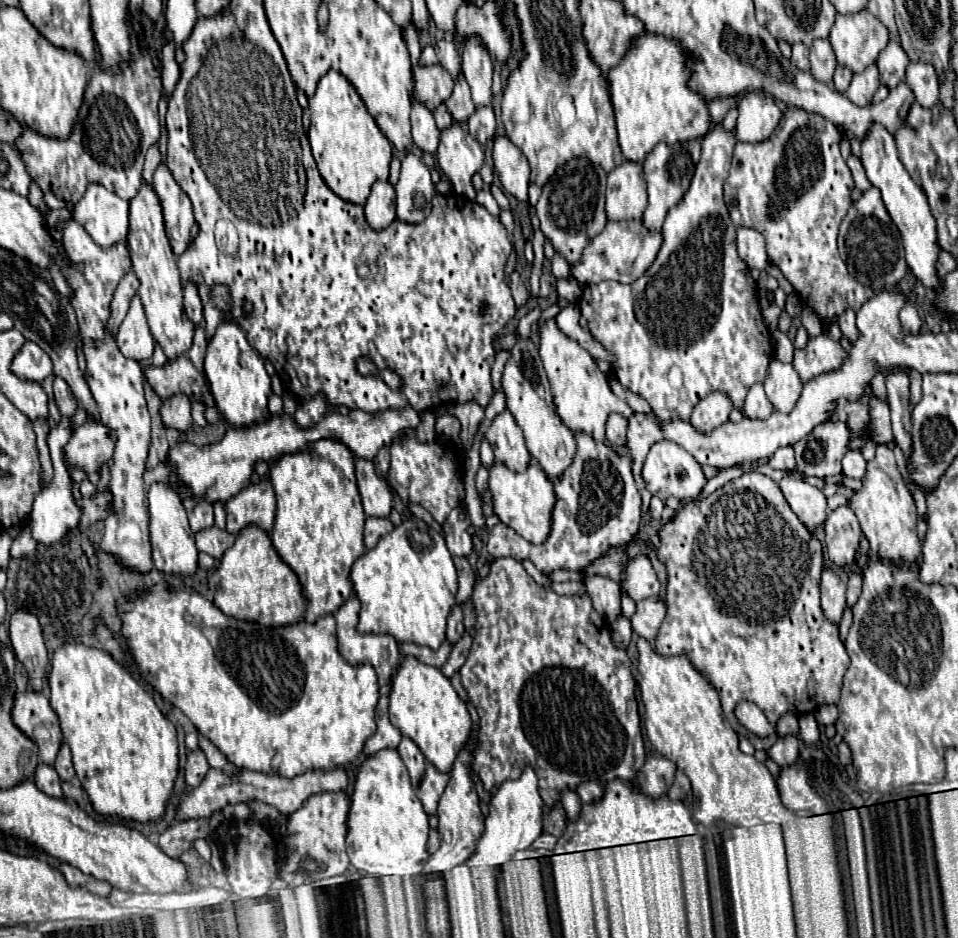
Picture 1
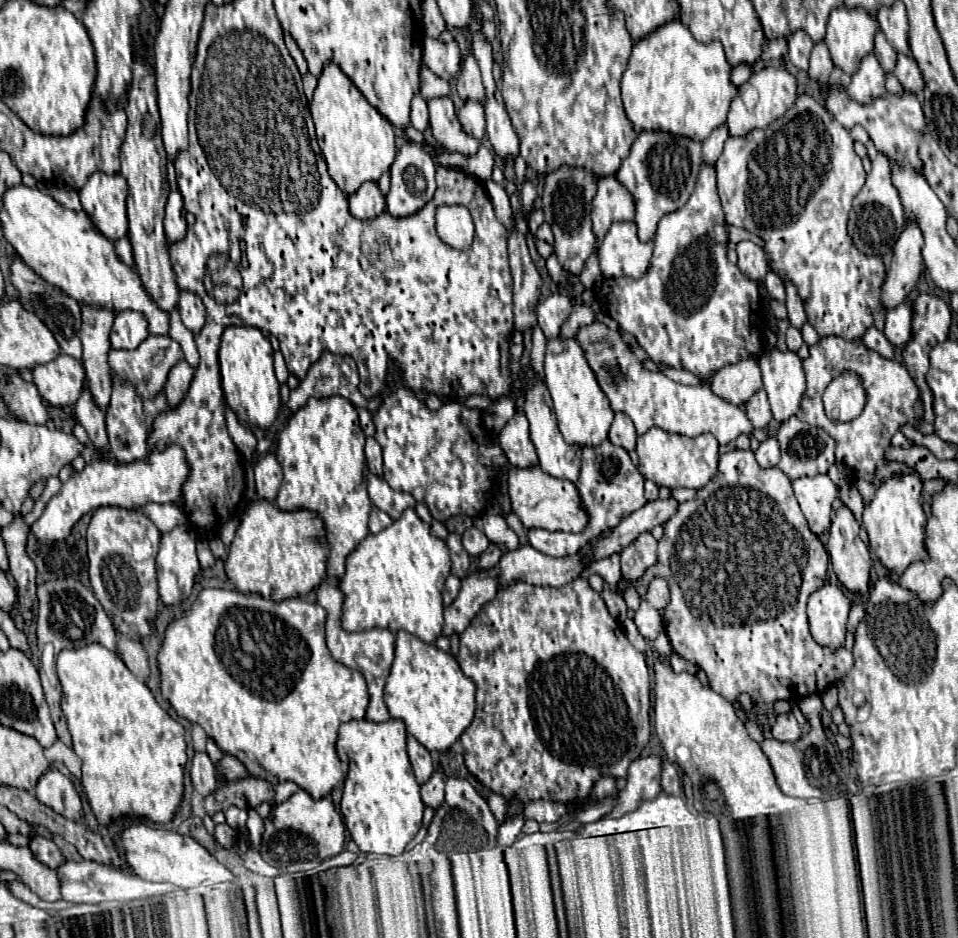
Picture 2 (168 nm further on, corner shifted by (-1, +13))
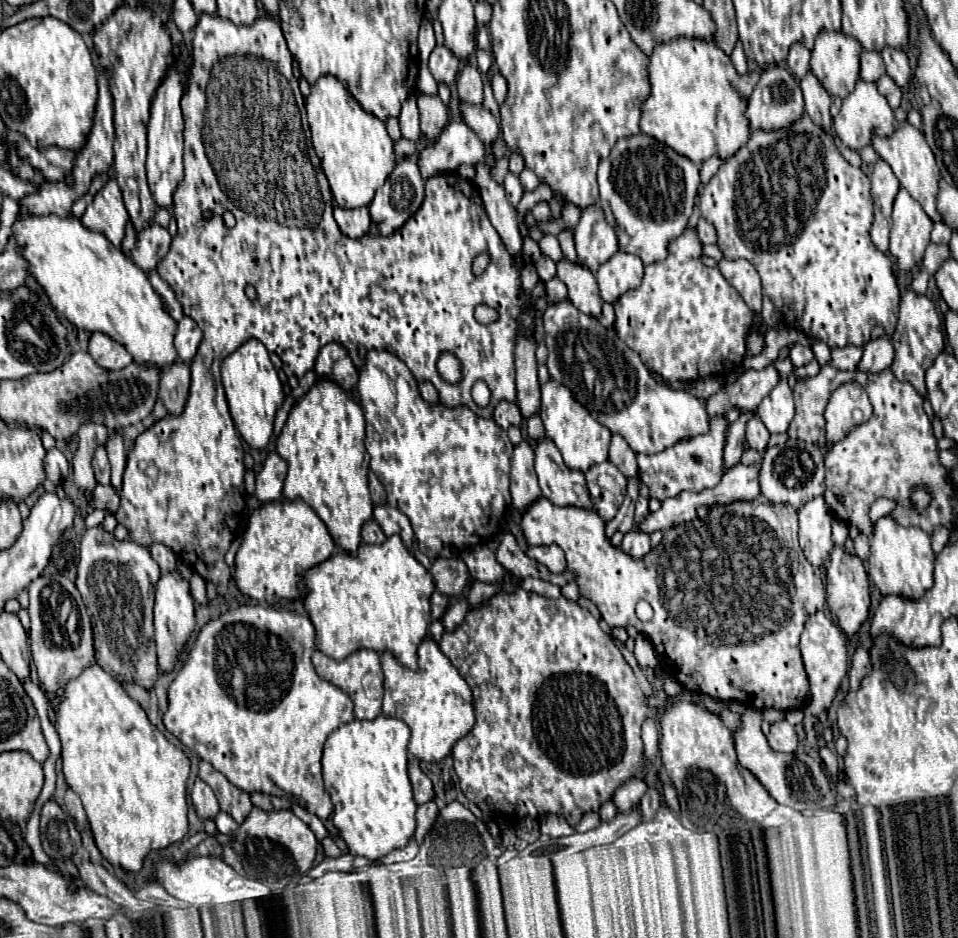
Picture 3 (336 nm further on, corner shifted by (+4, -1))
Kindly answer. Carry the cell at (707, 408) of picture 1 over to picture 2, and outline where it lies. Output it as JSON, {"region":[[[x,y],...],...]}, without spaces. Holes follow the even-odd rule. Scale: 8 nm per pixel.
{"region":[[[755,358],[723,366],[723,370],[719,370],[709,382],[709,388],[715,396],[737,406],[747,402],[751,394],[757,392],[761,386],[761,372]]]}

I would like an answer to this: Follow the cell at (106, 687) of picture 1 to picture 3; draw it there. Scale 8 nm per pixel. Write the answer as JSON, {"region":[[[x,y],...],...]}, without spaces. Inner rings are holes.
{"region":[[[98,664],[88,666],[78,678],[66,684],[66,698],[58,710],[56,730],[62,740],[66,782],[80,796],[94,832],[96,846],[110,864],[128,872],[140,872],[144,858],[150,852],[162,850],[188,834],[188,756],[170,744],[156,726],[152,726],[144,708],[132,700],[126,690]]]}

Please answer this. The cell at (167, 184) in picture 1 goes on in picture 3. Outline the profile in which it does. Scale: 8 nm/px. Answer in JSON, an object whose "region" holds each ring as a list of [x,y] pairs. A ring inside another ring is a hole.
{"region":[[[150,222],[150,226],[138,234],[136,244],[130,252],[134,264],[144,272],[152,272],[170,250],[170,242],[172,236],[168,234],[168,230],[158,226],[156,222]]]}

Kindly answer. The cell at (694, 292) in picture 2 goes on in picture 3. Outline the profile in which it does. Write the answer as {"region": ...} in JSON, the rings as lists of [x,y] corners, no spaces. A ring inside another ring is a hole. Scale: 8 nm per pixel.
{"region":[[[684,230],[680,238],[670,242],[668,250],[668,258],[646,266],[642,284],[634,290],[628,290],[614,304],[618,338],[624,340],[634,352],[638,352],[646,368],[660,374],[666,384],[676,380],[690,382],[714,374],[728,374],[732,366],[739,366],[745,358],[746,336],[752,326],[752,312],[736,288],[716,268],[708,268],[700,262],[702,248],[696,230]]]}

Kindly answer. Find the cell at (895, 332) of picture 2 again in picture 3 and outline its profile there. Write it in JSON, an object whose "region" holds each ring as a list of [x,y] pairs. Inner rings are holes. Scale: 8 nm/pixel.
{"region":[[[888,336],[878,340],[868,340],[862,346],[862,358],[858,362],[860,372],[882,372],[890,368],[894,360],[894,348]]]}

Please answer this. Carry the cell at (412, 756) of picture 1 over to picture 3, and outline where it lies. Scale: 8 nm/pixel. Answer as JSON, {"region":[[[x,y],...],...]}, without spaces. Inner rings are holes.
{"region":[[[412,762],[408,768],[410,780],[412,780],[412,788],[414,788],[414,800],[416,804],[426,804],[426,800],[434,798],[434,788],[430,778],[420,770],[418,762]]]}

